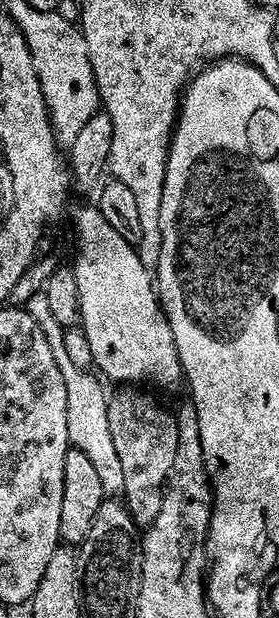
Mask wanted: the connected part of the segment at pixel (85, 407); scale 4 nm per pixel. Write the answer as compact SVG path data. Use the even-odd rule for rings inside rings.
M56 342L53 347L56 360L59 361L59 369L63 369L63 381L67 381L70 442L76 450L84 453L84 456L91 461L91 465L95 466L95 470L99 473L99 481L103 481L106 492L113 497L120 496L125 490L125 478L123 461L119 461L119 453L116 451L115 440L111 434L110 396L108 394L105 396L105 391L101 388L102 380L96 374L79 369L79 365L75 365L67 355L64 342Z

